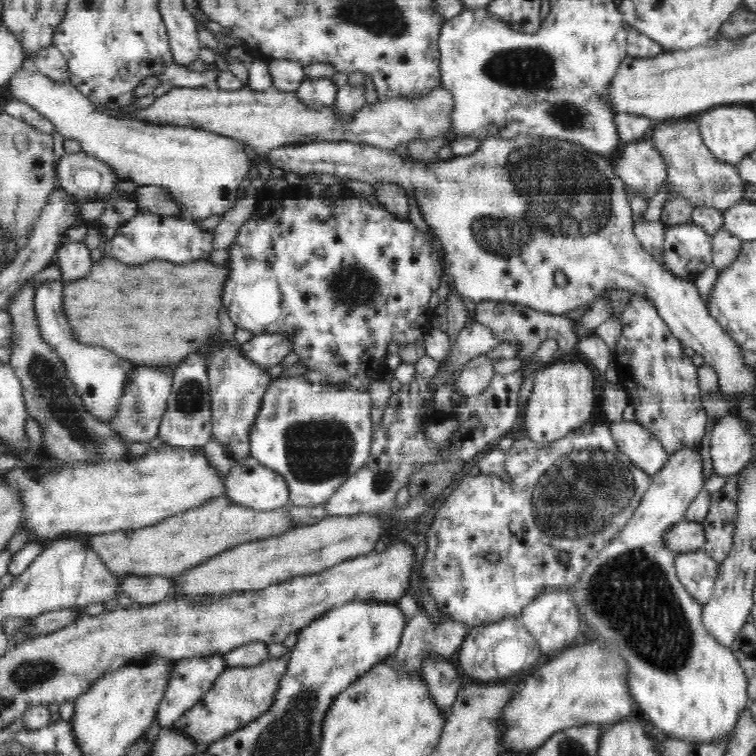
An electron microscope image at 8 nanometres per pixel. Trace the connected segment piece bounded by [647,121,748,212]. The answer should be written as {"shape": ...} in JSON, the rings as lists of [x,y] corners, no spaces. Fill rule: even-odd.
{"shape":[[[695,121],[654,123],[647,137],[654,149],[662,155],[667,167],[668,196],[682,195],[693,208],[712,206],[725,212],[744,198],[748,188],[740,177],[737,166],[722,162],[702,141],[699,124]]]}

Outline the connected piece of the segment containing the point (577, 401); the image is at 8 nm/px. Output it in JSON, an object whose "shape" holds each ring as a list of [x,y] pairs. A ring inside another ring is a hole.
{"shape":[[[579,353],[571,354],[569,359],[554,362],[550,370],[542,370],[542,374],[533,380],[533,390],[522,418],[522,426],[528,430],[530,440],[534,444],[550,445],[588,421],[594,412],[594,405],[599,402],[594,394],[594,380],[594,372]]]}

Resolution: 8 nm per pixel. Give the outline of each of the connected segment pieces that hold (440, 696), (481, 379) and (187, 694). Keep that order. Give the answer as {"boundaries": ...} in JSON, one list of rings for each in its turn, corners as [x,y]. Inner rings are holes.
{"boundaries":[[[[431,655],[431,658],[422,664],[422,675],[433,701],[448,714],[449,708],[456,700],[458,690],[462,688],[457,667],[450,661]]],[[[482,353],[468,361],[460,372],[458,389],[462,395],[469,396],[482,392],[488,386],[491,376],[495,373],[492,359],[488,353]]],[[[214,654],[208,657],[184,658],[174,662],[175,666],[170,672],[170,679],[167,680],[167,687],[163,699],[157,710],[157,721],[163,727],[172,727],[175,722],[189,709],[201,700],[202,695],[210,690],[212,683],[218,676],[229,668],[226,659],[222,654]]]]}

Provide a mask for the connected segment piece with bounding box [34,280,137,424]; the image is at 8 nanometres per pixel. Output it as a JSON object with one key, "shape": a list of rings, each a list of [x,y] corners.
{"shape":[[[48,280],[42,282],[35,289],[35,317],[38,319],[38,328],[42,340],[58,353],[58,360],[62,361],[63,372],[66,372],[67,380],[75,386],[78,391],[78,398],[83,402],[83,408],[95,420],[102,421],[102,424],[111,424],[120,409],[118,403],[121,401],[122,393],[125,393],[125,386],[132,381],[132,372],[137,365],[125,358],[120,358],[111,350],[97,348],[82,344],[77,341],[76,334],[73,334],[72,326],[69,326],[69,319],[66,318],[62,280]]]}

